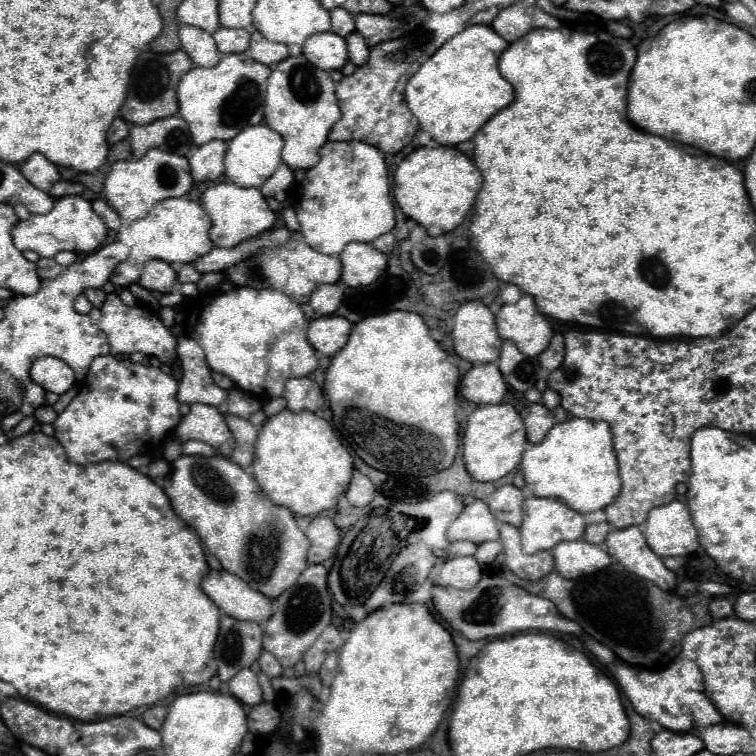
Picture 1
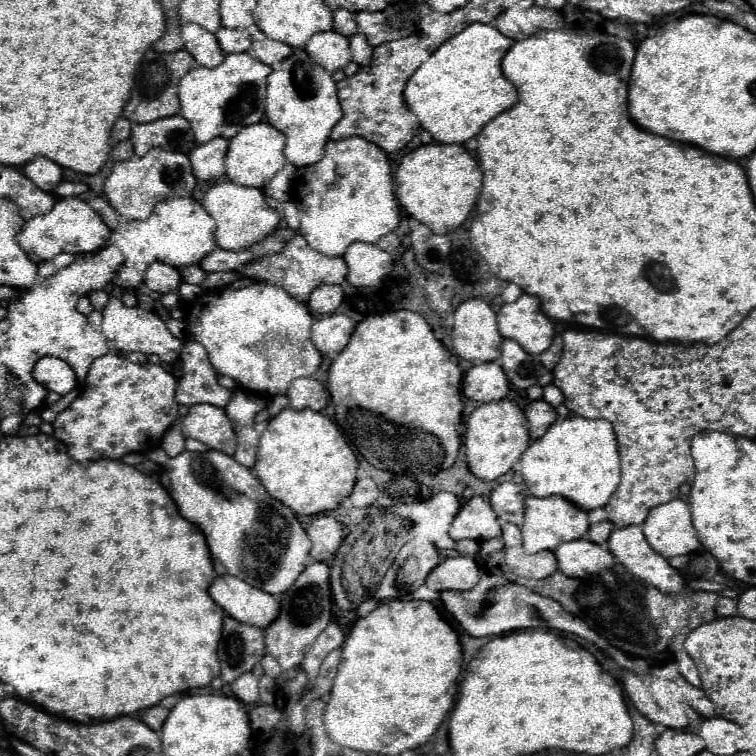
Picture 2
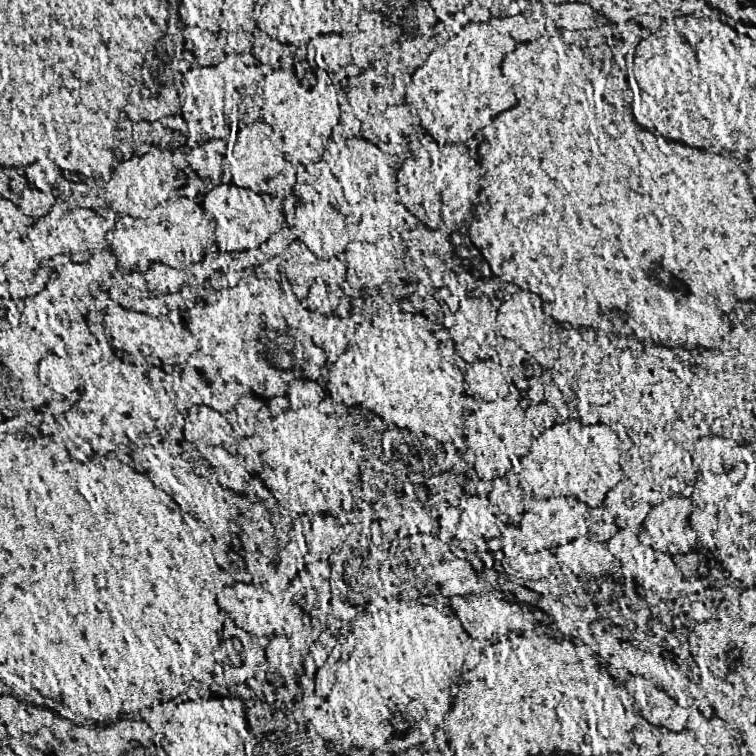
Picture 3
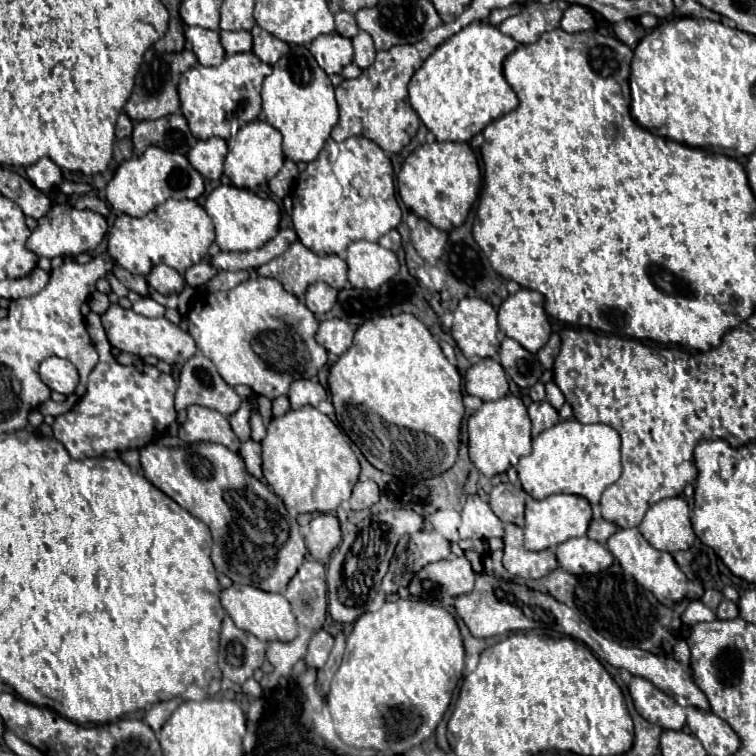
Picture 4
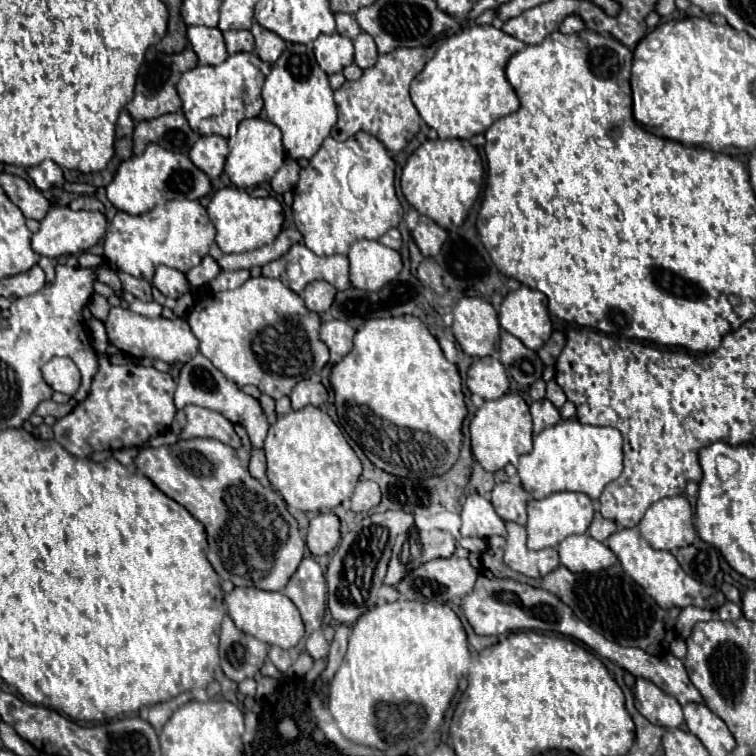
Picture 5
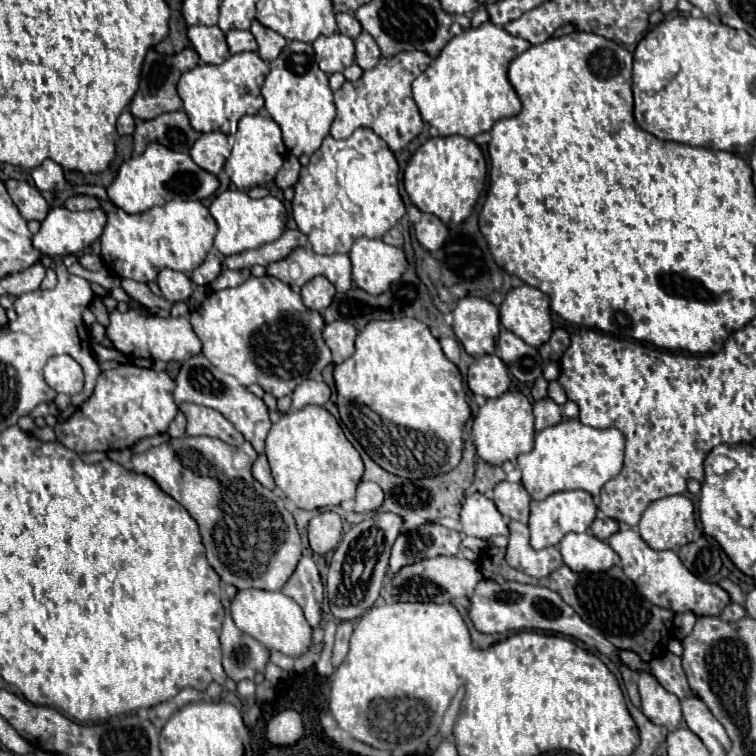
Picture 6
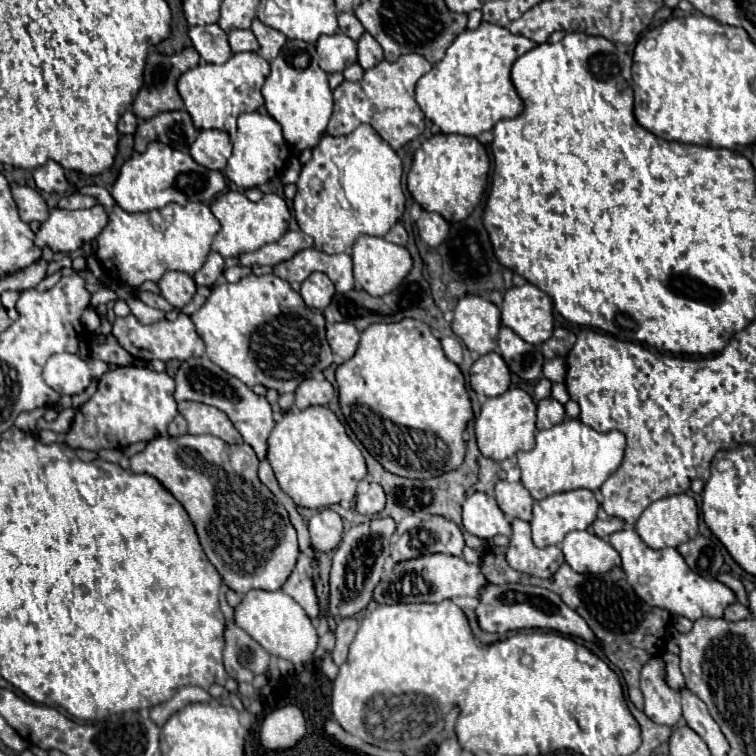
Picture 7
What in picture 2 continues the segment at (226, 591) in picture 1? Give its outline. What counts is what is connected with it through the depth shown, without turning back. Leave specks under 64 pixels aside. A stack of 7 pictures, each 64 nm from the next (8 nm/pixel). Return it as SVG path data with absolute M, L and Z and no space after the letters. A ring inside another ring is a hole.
M230 574L216 576L208 588L212 600L232 618L266 628L278 614L278 600Z

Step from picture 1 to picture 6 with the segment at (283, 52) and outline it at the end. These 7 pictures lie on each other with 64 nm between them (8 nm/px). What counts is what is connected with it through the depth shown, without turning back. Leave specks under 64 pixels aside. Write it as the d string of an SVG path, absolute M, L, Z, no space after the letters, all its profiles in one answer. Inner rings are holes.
M254 20L254 22L252 22L250 32L254 34L254 38L256 38L258 46L260 46L260 48L258 48L260 58L262 58L262 60L266 60L266 62L274 60L274 58L280 54L280 50L284 48L284 44L286 44L284 36L280 36L278 32L274 32L274 30L270 30L270 28L262 26L258 20Z

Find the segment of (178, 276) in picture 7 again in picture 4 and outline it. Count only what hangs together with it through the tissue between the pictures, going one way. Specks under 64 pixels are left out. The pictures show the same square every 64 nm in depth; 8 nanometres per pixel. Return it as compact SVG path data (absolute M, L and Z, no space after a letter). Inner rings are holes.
M158 264L148 276L148 284L150 284L150 288L168 296L168 294L180 294L186 286L186 280L174 268L168 268L166 264Z

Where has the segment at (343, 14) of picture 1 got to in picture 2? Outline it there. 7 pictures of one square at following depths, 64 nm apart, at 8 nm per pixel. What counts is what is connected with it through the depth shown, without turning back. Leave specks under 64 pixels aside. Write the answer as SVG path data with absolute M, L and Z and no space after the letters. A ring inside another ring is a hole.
M336 8L334 10L334 30L340 32L342 36L352 36L356 32L354 12L348 12L346 8Z

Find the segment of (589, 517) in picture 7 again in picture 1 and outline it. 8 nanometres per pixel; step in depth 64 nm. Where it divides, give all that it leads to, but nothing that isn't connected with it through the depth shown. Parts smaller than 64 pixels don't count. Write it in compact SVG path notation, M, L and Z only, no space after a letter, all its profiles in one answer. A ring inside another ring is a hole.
M518 472L516 474L516 486L523 488L524 494L530 496L524 500L524 522L520 526L520 536L522 536L522 548L526 554L536 554L536 552L542 552L542 550L552 550L558 542L564 542L564 540L578 540L584 536L584 528L586 528L586 522L584 522L584 516L576 510L572 510L570 506L562 504L560 500L556 498L536 498L540 496L534 496L532 490L526 486L526 478Z

